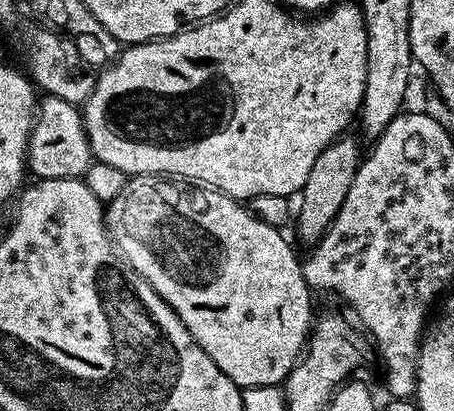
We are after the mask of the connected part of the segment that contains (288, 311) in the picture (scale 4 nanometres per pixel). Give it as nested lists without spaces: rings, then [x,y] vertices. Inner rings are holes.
[[[161,175],[130,176],[126,180],[123,191],[119,191],[119,195],[115,195],[115,199],[111,199],[104,206],[105,232],[113,240],[120,260],[132,272],[139,274],[173,308],[175,315],[179,315],[183,327],[187,327],[187,331],[193,336],[195,343],[199,343],[199,347],[203,347],[203,351],[207,351],[207,355],[211,355],[211,359],[217,364],[219,371],[223,371],[242,390],[266,385],[280,386],[300,361],[301,354],[305,352],[309,334],[315,324],[313,301],[309,298],[311,290],[305,281],[299,257],[293,254],[288,239],[281,234],[284,232],[278,226],[260,221],[238,198],[228,197],[226,193],[218,193],[216,189],[208,187],[180,189],[177,185],[180,184],[176,180],[166,179]]]

